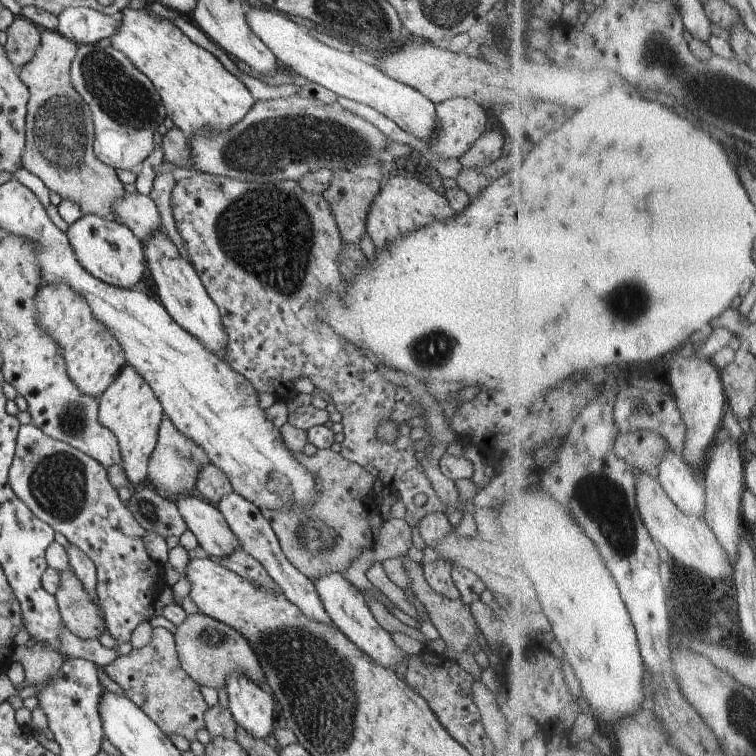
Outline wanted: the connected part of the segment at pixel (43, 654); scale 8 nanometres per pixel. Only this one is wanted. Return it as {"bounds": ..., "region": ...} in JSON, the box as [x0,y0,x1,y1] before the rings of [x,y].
{"bounds":[13,642,65,685],"region":[[[36,642],[30,647],[17,645],[13,661],[22,663],[26,682],[34,685],[46,684],[46,680],[54,680],[54,676],[58,676],[58,670],[62,668],[65,658],[47,643]]]}

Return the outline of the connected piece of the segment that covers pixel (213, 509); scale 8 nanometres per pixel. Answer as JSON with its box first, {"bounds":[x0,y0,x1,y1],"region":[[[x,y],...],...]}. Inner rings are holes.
{"bounds":[177,496,241,560],"region":[[[188,496],[180,498],[177,501],[177,507],[187,528],[194,533],[194,536],[197,536],[199,548],[205,555],[210,556],[213,560],[218,560],[230,555],[235,549],[241,549],[238,538],[234,536],[226,519],[222,516],[216,505],[204,502],[204,500],[200,500],[194,496]]]}

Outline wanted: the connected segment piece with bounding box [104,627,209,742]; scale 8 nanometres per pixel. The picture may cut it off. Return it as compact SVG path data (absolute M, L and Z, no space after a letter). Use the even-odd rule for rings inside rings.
M163 627L153 628L152 640L146 648L133 650L125 657L110 658L104 672L154 721L167 736L182 736L192 742L196 732L205 728L204 714L208 705L200 693L199 684L184 672L176 650L175 634Z

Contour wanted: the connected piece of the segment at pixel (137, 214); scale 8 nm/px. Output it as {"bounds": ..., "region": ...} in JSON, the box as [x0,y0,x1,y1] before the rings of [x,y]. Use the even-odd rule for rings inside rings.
{"bounds":[112,192,163,243],"region":[[[125,192],[120,200],[114,202],[112,212],[113,217],[118,216],[142,243],[163,230],[158,207],[150,195]]]}

